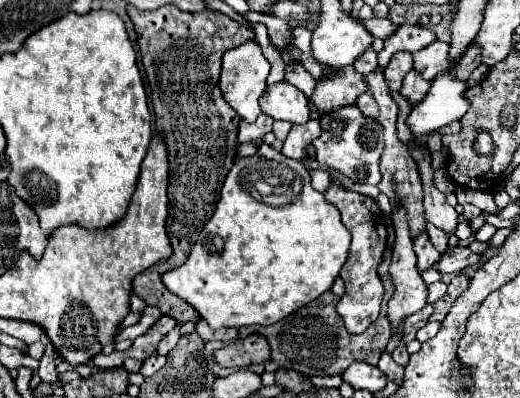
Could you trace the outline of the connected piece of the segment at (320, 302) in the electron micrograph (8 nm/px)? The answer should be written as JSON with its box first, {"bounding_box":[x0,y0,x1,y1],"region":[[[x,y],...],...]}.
{"bounding_box":[239,249,393,375],"region":[[[385,249],[383,261],[377,267],[377,273],[379,273],[383,287],[385,287],[383,313],[379,315],[379,321],[375,321],[375,325],[371,325],[365,333],[361,333],[361,335],[347,333],[347,329],[345,329],[343,321],[339,321],[339,313],[335,309],[337,303],[339,303],[339,297],[333,291],[327,291],[321,297],[317,297],[313,303],[305,305],[303,309],[293,313],[291,317],[277,321],[275,325],[241,327],[241,333],[239,333],[241,337],[245,337],[249,333],[261,333],[261,335],[267,337],[267,341],[271,345],[271,363],[257,365],[257,367],[251,367],[251,369],[259,375],[261,375],[261,371],[267,371],[267,369],[275,371],[279,367],[295,369],[303,375],[335,375],[335,373],[343,373],[353,361],[367,361],[371,365],[377,365],[379,355],[381,355],[381,351],[385,349],[385,345],[391,337],[391,325],[387,321],[387,301],[393,295],[393,283],[391,283],[389,271],[387,271],[389,263],[391,263],[391,249]]]}

